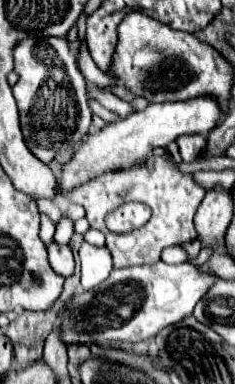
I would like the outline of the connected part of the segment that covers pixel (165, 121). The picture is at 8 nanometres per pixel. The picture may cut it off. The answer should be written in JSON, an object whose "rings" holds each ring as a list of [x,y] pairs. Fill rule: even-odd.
{"rings":[[[195,97],[189,101],[177,103],[151,103],[147,109],[131,113],[125,119],[115,123],[107,123],[101,131],[91,133],[87,141],[71,155],[69,161],[61,165],[61,177],[57,193],[73,191],[87,181],[93,181],[109,171],[131,169],[139,161],[143,161],[155,147],[167,147],[171,141],[185,133],[207,135],[219,123],[219,107],[213,97]]]}

